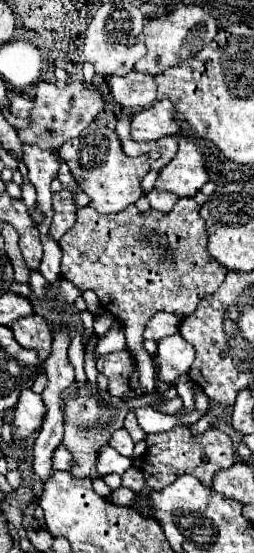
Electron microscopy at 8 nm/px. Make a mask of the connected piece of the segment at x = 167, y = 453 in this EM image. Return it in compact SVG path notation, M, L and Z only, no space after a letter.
M179 423L171 431L165 433L151 433L147 435L147 451L143 455L143 467L141 473L145 477L145 489L141 491L143 499L151 491L161 491L163 487L177 481L181 475L193 475L197 477L205 487L211 487L215 473L229 469L235 465L237 455L231 443L231 437L225 435L219 429L207 429L203 435L193 435L191 425Z

